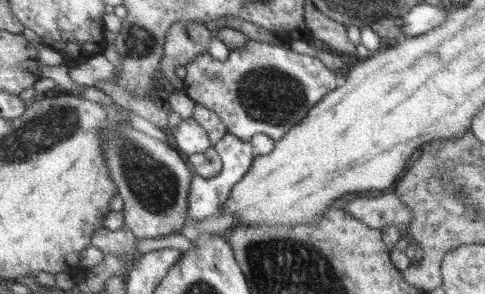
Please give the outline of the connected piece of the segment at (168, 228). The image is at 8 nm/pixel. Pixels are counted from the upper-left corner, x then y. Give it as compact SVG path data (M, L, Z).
M127 123L100 129L100 138L112 181L115 181L124 200L124 225L140 240L182 233L188 223L190 169L180 157L180 152Z

